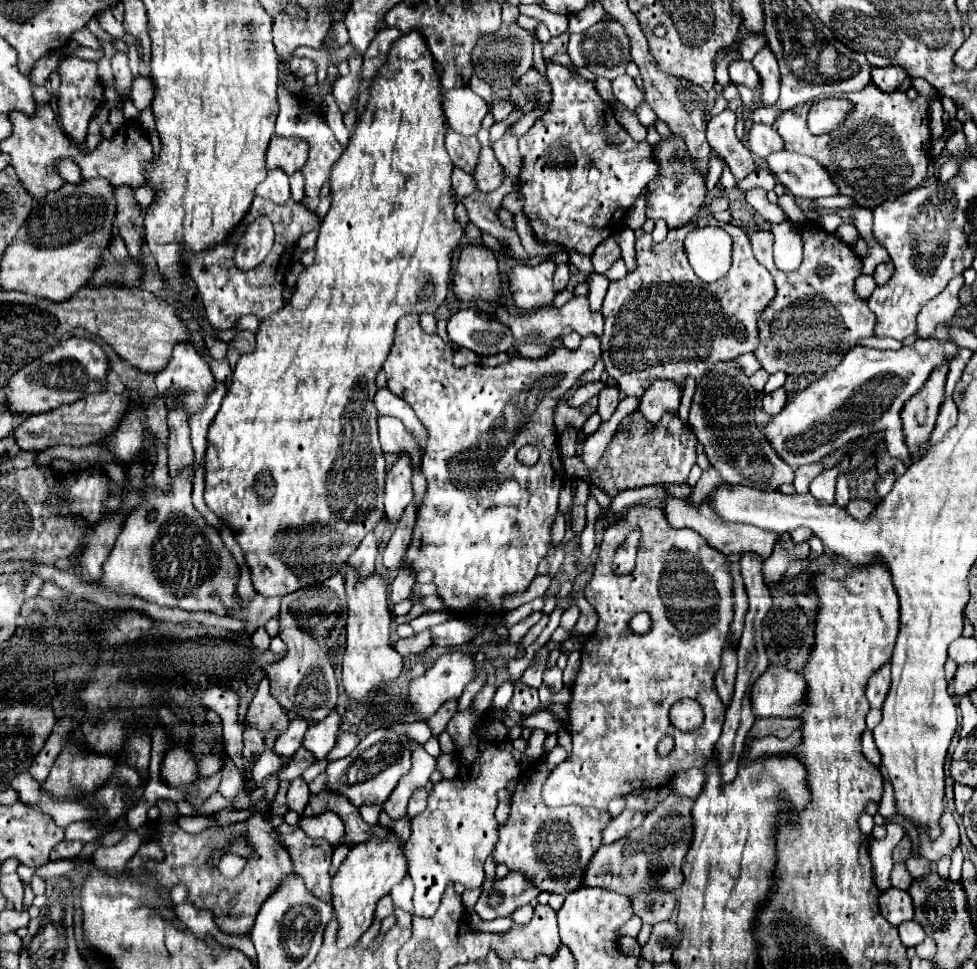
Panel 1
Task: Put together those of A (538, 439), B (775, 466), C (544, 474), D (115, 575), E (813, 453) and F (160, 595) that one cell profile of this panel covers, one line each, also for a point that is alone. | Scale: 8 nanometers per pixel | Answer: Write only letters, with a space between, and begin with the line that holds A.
A C
B
D F
E

